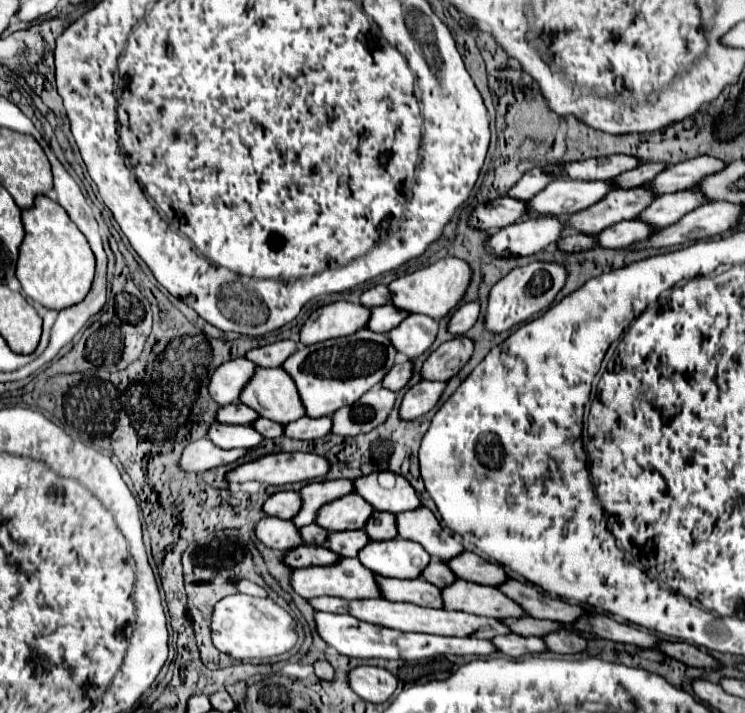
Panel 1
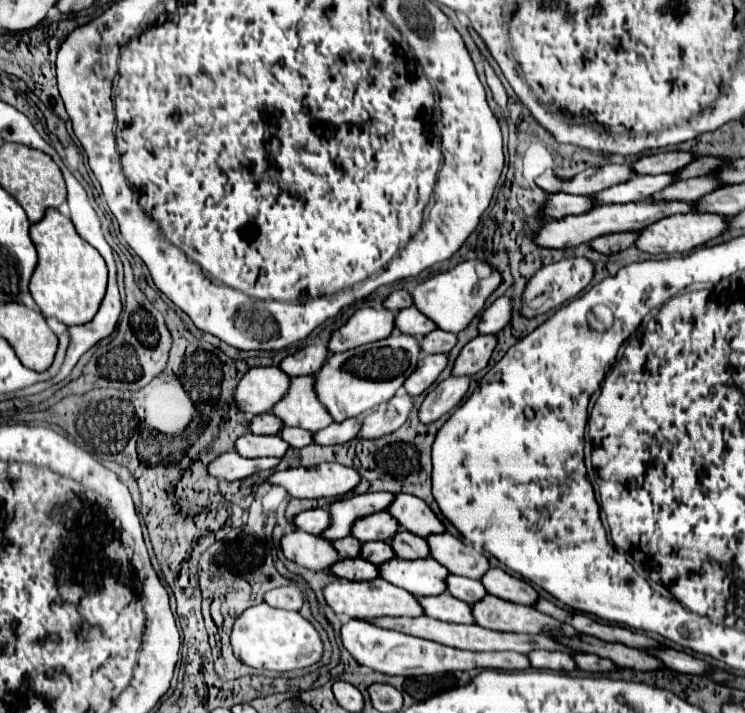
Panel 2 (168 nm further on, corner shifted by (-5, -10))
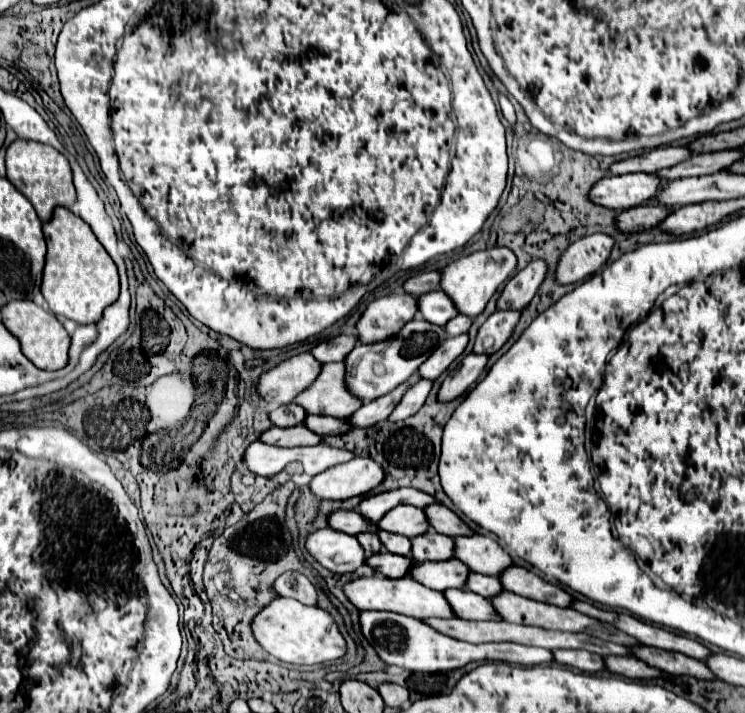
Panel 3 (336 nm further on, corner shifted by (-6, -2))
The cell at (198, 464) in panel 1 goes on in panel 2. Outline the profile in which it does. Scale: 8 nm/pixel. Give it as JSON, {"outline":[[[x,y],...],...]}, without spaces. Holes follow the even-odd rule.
{"outline":[[[228,451],[208,465],[208,473],[218,479],[238,481],[238,479],[246,479],[258,471],[274,469],[278,463],[280,463],[280,459],[246,459],[238,451]]]}

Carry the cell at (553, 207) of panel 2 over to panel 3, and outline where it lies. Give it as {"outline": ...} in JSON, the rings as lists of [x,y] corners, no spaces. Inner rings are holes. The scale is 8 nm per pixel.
{"outline":[[[653,173],[603,177],[591,187],[591,201],[601,207],[625,211],[625,209],[649,203],[659,191],[661,183],[665,181],[661,181]]]}

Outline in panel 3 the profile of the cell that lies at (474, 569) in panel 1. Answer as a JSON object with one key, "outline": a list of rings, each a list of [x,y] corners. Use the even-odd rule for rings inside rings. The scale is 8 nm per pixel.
{"outline":[[[511,565],[505,571],[501,571],[499,579],[501,579],[501,585],[505,591],[517,593],[517,595],[527,597],[527,599],[557,605],[557,607],[567,607],[571,603],[569,593],[565,593],[557,585],[543,581],[539,575],[535,575],[533,571],[525,569],[525,567]]]}

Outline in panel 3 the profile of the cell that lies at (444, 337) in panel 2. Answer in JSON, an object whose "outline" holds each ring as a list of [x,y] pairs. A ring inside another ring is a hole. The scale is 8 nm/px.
{"outline":[[[457,315],[455,319],[451,319],[451,321],[445,325],[445,331],[447,331],[447,335],[453,335],[453,337],[455,337],[455,335],[467,333],[469,327],[471,327],[471,319],[465,317],[465,315]]]}

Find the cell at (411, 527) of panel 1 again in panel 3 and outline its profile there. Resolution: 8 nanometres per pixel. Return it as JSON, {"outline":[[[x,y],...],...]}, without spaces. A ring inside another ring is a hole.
{"outline":[[[469,535],[469,537],[455,537],[453,541],[455,541],[453,557],[459,559],[461,563],[467,563],[467,567],[475,573],[499,575],[513,563],[509,553],[505,553],[501,545],[491,537]]]}

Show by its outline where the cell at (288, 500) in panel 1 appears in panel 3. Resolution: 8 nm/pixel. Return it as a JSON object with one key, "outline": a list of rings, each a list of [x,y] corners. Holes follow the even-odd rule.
{"outline":[[[335,509],[331,511],[331,515],[327,517],[329,527],[333,527],[335,531],[343,531],[349,535],[357,535],[363,531],[379,531],[377,525],[371,525],[369,521],[365,521],[357,511],[345,511],[345,509]]]}

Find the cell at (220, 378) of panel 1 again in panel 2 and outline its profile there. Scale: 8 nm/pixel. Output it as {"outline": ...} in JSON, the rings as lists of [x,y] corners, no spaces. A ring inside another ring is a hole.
{"outline":[[[254,367],[236,387],[236,405],[248,417],[268,413],[288,393],[290,381],[280,367]]]}

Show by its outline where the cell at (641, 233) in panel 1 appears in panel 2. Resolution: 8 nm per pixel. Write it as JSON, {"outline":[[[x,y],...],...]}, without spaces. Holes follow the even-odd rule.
{"outline":[[[684,213],[684,215],[670,215],[664,217],[658,223],[652,223],[650,227],[646,227],[646,231],[640,231],[638,235],[638,243],[636,247],[640,251],[646,251],[650,255],[674,255],[674,253],[688,253],[694,247],[704,245],[706,241],[722,235],[728,229],[728,215],[720,215],[720,213]]]}

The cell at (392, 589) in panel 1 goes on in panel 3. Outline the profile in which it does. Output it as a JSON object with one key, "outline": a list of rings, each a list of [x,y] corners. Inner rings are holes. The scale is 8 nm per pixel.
{"outline":[[[447,589],[443,595],[459,619],[499,619],[489,599],[481,595],[475,595],[467,589]]]}

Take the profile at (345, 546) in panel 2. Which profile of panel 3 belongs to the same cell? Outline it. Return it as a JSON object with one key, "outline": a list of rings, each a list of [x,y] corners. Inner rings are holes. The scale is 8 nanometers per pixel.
{"outline":[[[365,531],[363,535],[357,535],[355,539],[359,539],[359,545],[363,547],[363,551],[367,551],[367,557],[383,549],[383,545],[379,543],[379,537],[377,537],[375,533],[369,533],[369,531]]]}

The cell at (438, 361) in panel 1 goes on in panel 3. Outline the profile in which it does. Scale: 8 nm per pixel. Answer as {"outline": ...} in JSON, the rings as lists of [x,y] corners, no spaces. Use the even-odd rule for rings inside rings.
{"outline":[[[495,311],[479,329],[477,339],[473,343],[473,353],[485,353],[491,355],[499,351],[505,341],[511,337],[517,321],[519,311]]]}

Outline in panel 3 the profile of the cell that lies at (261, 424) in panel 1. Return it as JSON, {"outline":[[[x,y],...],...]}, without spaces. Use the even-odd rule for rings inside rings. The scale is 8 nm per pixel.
{"outline":[[[307,415],[303,425],[317,435],[341,435],[349,431],[349,425],[345,419],[335,419],[335,417],[325,417],[325,415]]]}

